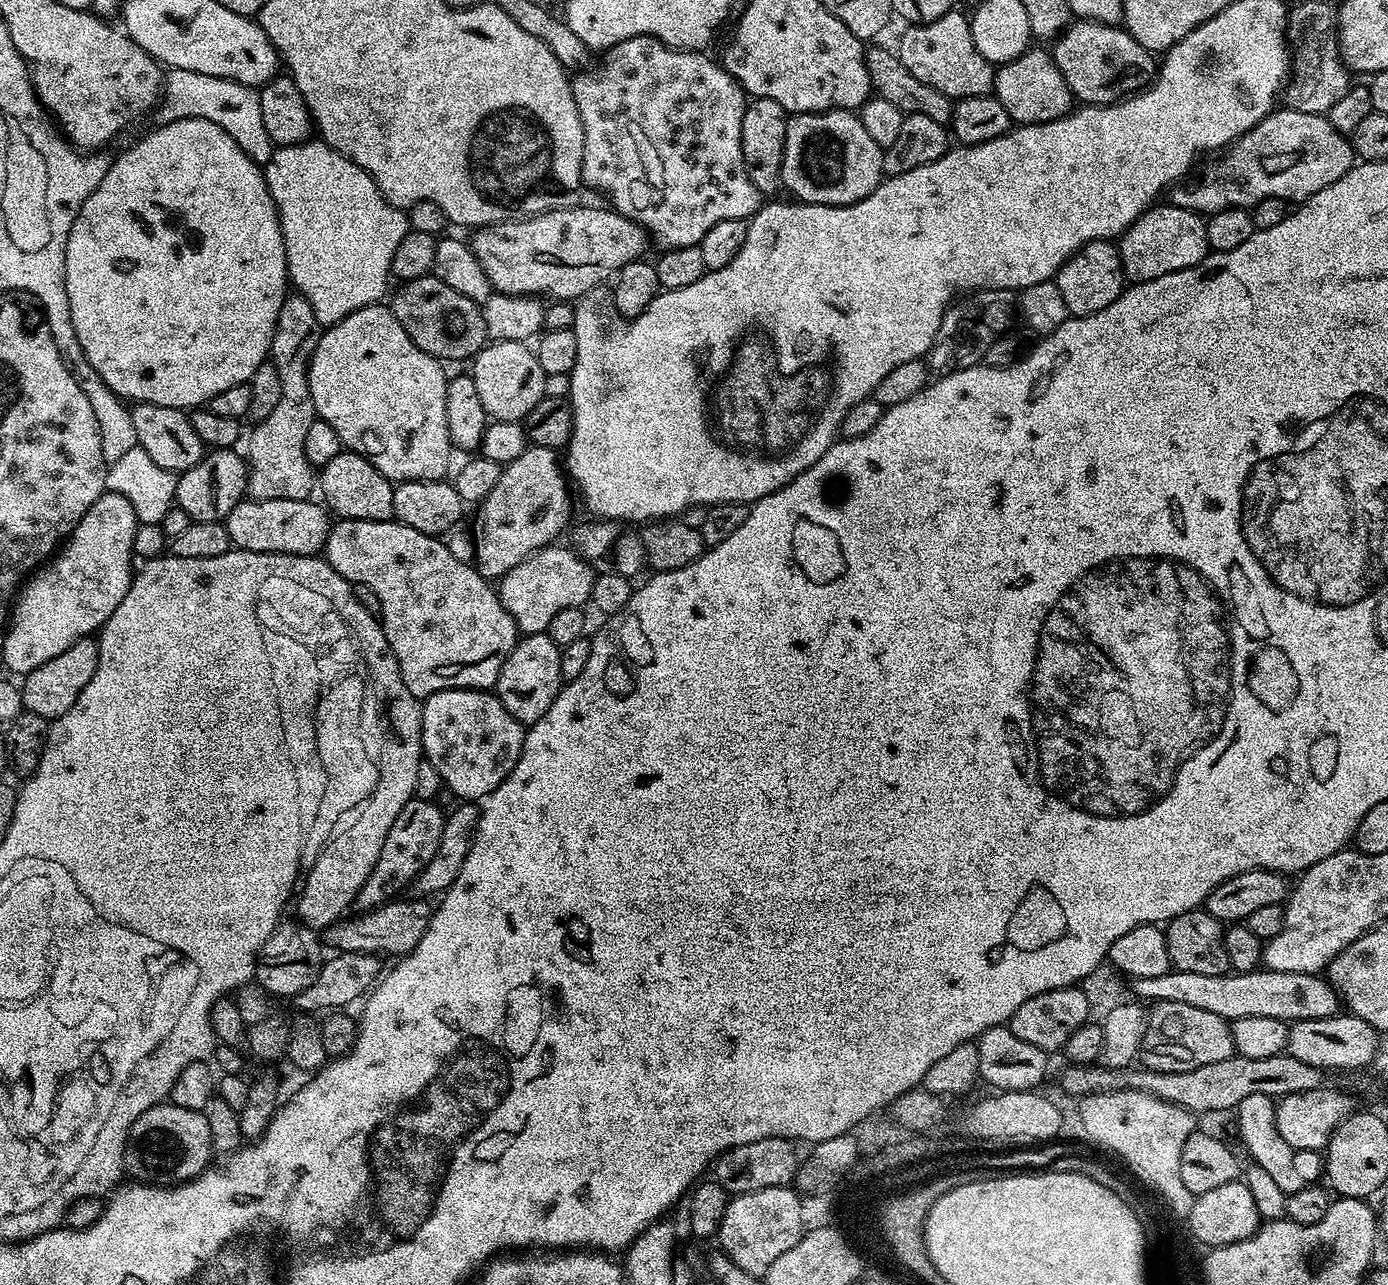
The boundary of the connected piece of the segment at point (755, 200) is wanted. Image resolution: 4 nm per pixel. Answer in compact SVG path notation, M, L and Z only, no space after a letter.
M635 36L626 38L607 49L603 53L604 61L601 62L600 68L589 67L587 70L577 71L571 77L574 106L578 106L578 118L582 118L582 134L584 135L581 181L587 187L589 184L590 187L605 192L612 199L611 207L636 224L641 224L660 250L698 246L702 238L706 238L708 231L718 226L718 222L748 220L760 209L762 203L761 192L747 177L746 166L743 165L742 118L750 101L749 97L743 86L725 70L723 63L716 61L715 64L710 57L704 55L708 54L700 50L672 48L653 36Z

